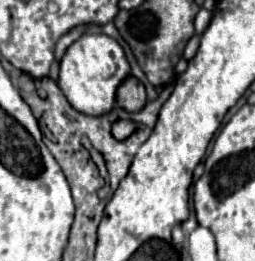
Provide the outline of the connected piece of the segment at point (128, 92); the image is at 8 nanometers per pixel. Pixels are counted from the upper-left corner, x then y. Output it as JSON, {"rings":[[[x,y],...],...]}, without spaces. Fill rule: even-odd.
{"rings":[[[130,75],[120,87],[118,87],[118,93],[116,93],[116,103],[118,107],[126,109],[128,113],[138,113],[146,107],[146,89],[144,85],[134,77]]]}

